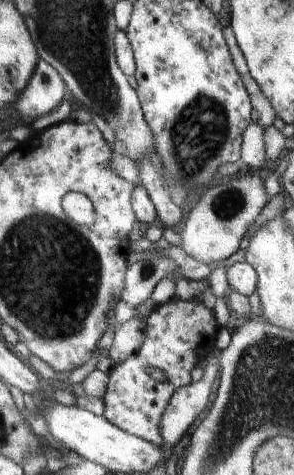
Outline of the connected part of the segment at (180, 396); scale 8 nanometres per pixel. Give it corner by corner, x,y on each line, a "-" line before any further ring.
214,349
206,359
204,375
200,381
177,389
169,401
161,420
161,434
166,443
177,444
196,421
196,417
206,409
212,384
219,371
219,349

